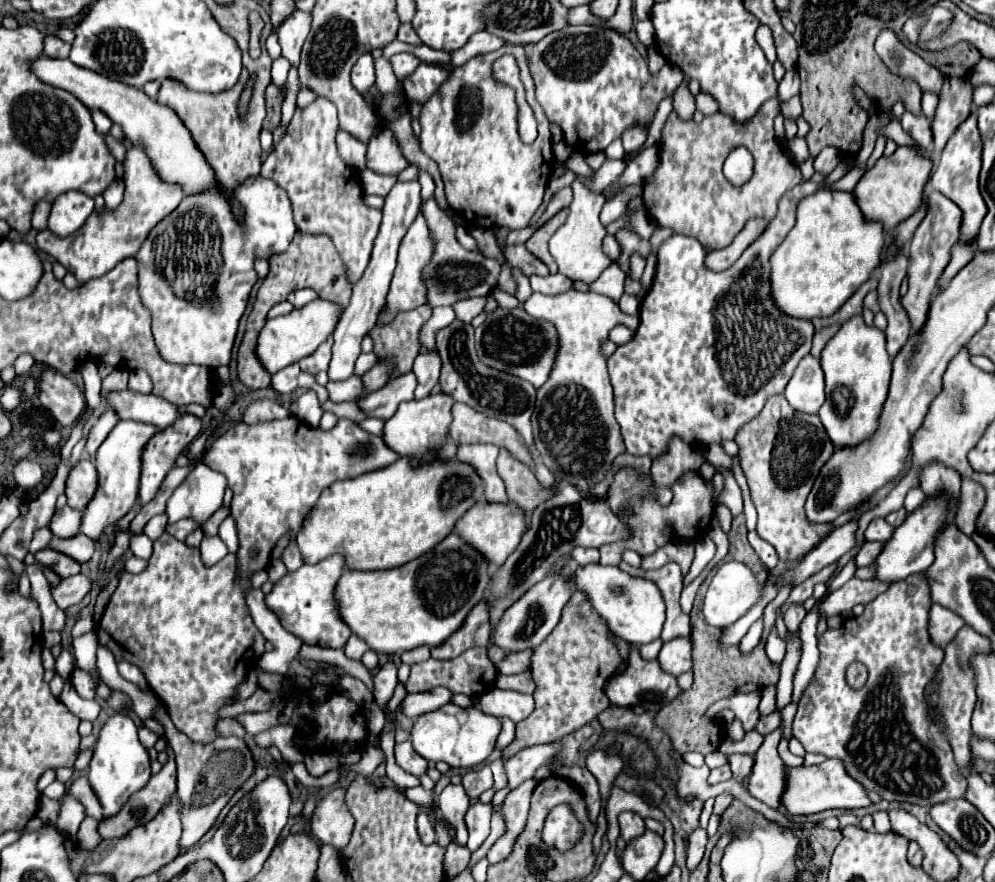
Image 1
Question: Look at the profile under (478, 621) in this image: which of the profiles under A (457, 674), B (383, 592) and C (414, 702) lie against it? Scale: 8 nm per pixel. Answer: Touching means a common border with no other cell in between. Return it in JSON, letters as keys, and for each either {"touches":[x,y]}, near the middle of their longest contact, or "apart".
{"A":{"touches":[458,655]},"B":{"touches":[460,627]},"C":"apart"}

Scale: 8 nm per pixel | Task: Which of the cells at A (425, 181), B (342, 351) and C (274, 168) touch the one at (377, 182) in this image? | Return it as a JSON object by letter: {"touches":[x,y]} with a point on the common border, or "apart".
{"A":"apart","B":{"touches":[390,189]},"C":{"touches":[361,184]}}

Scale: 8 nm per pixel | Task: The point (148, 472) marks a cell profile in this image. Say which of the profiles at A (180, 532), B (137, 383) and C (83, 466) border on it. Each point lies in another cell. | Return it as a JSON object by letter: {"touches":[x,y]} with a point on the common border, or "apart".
{"A":"apart","B":"apart","C":"apart"}

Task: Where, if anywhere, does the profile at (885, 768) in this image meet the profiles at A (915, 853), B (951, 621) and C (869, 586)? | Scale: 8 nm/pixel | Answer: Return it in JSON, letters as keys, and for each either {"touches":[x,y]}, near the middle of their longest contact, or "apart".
{"A":"apart","B":{"touches":[928,633]},"C":{"touches":[878,595]}}

